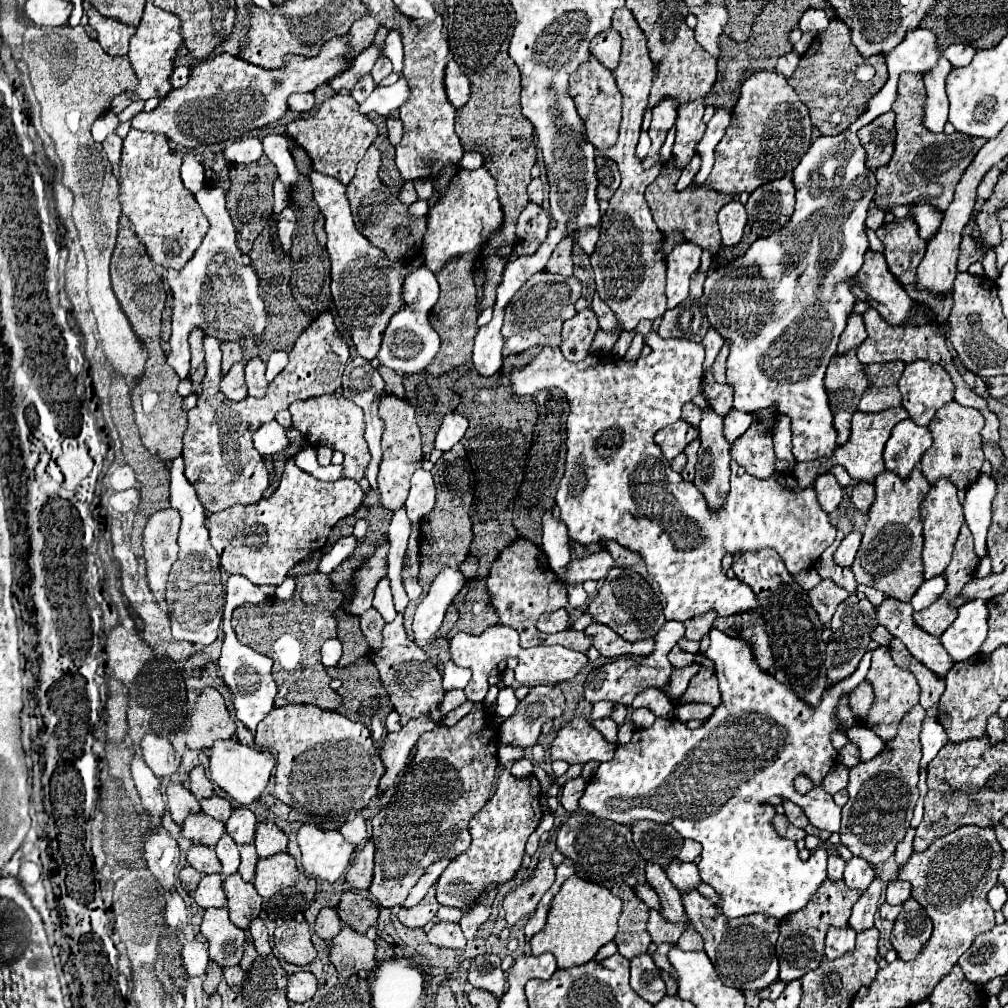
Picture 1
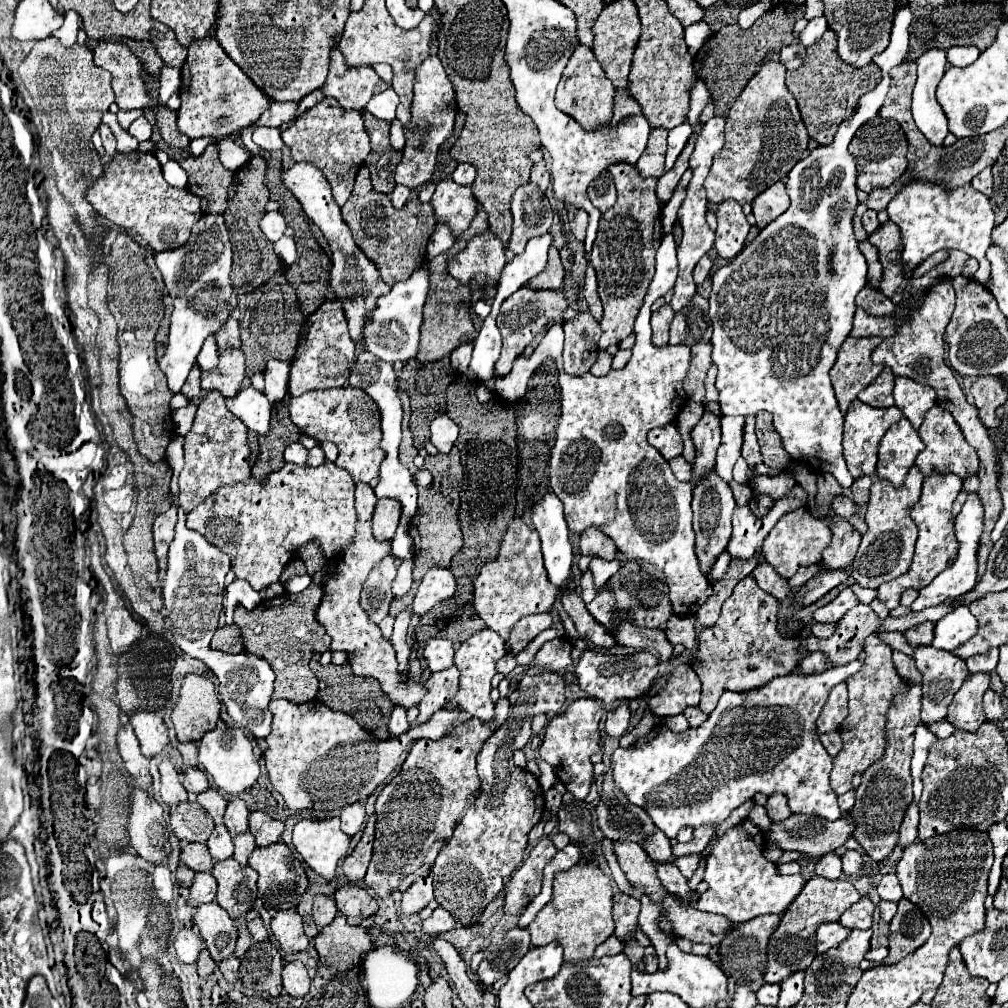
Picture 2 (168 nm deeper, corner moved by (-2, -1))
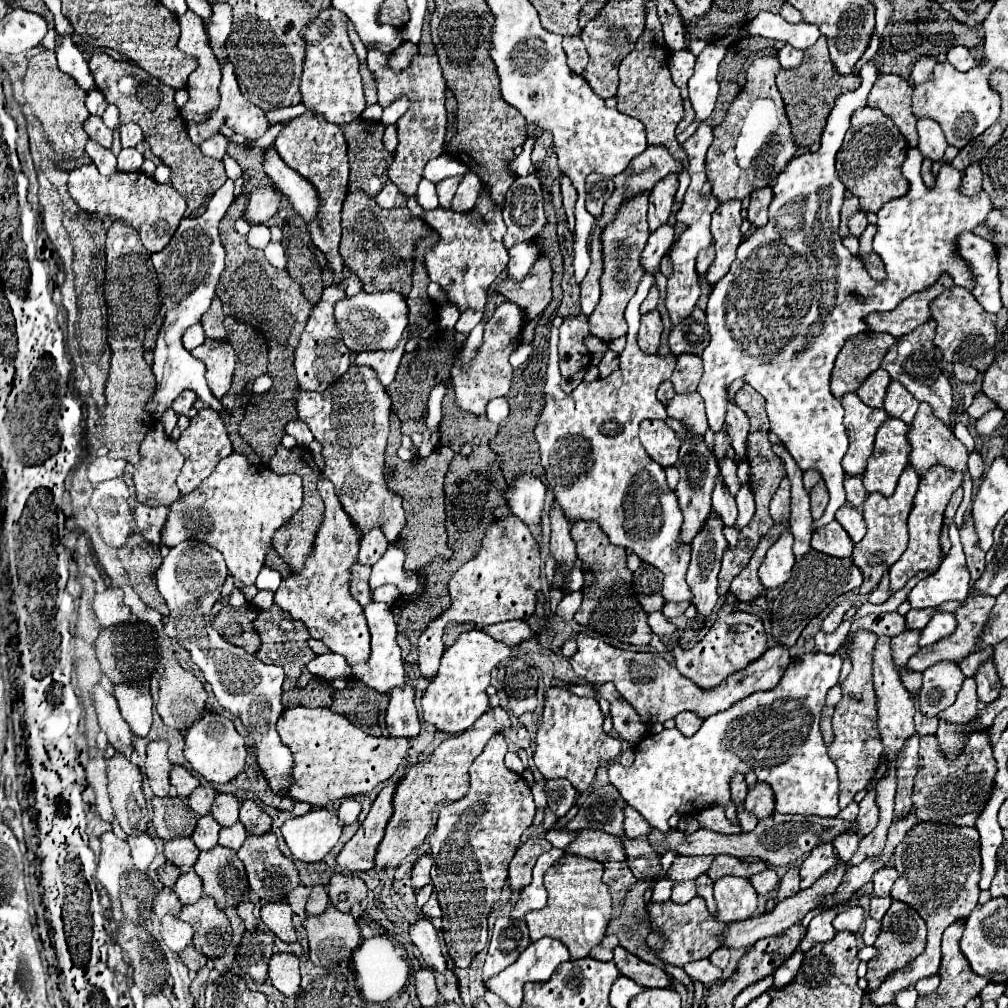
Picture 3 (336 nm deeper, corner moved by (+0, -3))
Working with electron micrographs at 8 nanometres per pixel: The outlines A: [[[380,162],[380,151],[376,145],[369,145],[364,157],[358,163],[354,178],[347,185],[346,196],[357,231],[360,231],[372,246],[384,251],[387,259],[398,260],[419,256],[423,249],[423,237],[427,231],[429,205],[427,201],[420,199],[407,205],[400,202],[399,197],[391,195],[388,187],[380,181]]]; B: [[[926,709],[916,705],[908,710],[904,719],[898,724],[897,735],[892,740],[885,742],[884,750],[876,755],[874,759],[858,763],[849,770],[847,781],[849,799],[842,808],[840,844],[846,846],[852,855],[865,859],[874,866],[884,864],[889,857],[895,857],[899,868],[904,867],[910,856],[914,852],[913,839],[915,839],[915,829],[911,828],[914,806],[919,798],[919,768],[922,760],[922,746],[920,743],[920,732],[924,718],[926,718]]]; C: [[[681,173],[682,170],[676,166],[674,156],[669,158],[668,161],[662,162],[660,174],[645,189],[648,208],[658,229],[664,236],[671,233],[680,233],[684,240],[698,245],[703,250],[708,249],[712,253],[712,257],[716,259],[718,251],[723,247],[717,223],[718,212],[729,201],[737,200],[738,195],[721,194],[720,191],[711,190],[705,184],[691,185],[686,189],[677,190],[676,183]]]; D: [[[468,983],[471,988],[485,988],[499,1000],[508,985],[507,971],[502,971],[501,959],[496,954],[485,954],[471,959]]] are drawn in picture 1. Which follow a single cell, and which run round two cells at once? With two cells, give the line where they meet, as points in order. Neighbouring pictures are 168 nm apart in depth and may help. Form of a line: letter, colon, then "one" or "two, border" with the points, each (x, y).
A: two, border (408, 205), (407, 212), (410, 216), (426, 216)
B: two, border (910, 827), (897, 843), (894, 855)
C: one
D: one

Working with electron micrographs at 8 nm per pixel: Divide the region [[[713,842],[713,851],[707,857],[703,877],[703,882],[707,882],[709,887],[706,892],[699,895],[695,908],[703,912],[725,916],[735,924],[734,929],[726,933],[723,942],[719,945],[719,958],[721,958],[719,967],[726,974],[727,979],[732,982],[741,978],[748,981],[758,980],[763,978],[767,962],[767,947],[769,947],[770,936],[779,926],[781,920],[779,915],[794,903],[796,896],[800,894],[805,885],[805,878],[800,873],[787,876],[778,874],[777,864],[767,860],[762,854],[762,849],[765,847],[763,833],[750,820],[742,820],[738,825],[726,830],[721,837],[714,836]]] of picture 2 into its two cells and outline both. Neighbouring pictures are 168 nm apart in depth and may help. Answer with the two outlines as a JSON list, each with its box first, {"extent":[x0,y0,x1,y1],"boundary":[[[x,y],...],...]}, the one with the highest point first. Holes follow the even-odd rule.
[{"extent":[696,820,805,925],"boundary":[[[742,820],[721,837],[714,836],[713,842],[713,851],[707,857],[703,877],[703,882],[707,882],[709,887],[699,895],[696,909],[725,916],[733,924],[740,925],[762,914],[783,914],[802,891],[805,878],[800,873],[779,875],[777,864],[764,857],[763,833],[752,821]]]},{"extent":[719,914,781,981],"boundary":[[[762,914],[756,916],[752,920],[747,920],[740,925],[735,925],[734,929],[731,929],[729,933],[726,933],[726,936],[723,937],[723,942],[719,945],[719,955],[721,958],[720,969],[726,974],[729,981],[740,980],[758,980],[763,978],[763,972],[766,968],[767,962],[767,947],[769,947],[770,936],[772,936],[774,930],[779,926],[781,918],[779,915],[774,914]]]}]

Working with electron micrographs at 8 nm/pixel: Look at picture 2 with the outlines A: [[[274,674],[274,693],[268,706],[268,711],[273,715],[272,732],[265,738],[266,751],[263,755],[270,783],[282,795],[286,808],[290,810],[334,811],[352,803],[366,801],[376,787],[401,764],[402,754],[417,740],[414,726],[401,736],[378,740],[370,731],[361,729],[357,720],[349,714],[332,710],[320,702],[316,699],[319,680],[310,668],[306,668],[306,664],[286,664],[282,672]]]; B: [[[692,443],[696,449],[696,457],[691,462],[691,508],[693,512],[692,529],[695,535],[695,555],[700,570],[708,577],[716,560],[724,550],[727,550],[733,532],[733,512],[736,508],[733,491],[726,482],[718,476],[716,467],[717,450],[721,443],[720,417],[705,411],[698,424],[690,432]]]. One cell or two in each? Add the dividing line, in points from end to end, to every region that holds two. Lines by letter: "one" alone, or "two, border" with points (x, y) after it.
A: two, border (271, 699), (285, 698), (296, 703), (304, 703), (310, 699), (315, 699)
B: two, border (715, 472), (712, 470), (693, 489)

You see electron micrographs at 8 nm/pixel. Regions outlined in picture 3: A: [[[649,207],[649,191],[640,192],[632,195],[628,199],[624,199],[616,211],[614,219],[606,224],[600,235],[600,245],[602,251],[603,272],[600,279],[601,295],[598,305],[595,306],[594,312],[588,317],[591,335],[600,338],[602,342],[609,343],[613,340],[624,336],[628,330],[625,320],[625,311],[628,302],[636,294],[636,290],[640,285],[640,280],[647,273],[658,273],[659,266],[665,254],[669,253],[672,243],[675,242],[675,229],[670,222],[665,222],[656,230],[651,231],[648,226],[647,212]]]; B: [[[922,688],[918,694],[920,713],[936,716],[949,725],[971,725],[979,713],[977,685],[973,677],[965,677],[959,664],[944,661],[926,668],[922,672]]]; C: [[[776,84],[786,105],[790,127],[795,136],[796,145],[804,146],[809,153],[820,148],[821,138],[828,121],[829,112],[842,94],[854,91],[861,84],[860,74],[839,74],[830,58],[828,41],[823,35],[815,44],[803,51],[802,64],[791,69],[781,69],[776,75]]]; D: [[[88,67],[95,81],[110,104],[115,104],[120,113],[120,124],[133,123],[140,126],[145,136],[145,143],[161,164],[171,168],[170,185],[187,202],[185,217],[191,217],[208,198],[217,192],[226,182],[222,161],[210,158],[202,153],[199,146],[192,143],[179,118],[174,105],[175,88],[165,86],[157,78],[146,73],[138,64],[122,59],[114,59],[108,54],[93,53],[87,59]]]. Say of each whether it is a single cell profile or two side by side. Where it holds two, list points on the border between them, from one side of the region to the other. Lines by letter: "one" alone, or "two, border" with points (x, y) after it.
A: two, border (651, 231), (647, 237), (641, 257), (642, 264), (647, 272)
B: two, border (965, 677), (955, 700), (941, 711), (937, 717)
C: one
D: one

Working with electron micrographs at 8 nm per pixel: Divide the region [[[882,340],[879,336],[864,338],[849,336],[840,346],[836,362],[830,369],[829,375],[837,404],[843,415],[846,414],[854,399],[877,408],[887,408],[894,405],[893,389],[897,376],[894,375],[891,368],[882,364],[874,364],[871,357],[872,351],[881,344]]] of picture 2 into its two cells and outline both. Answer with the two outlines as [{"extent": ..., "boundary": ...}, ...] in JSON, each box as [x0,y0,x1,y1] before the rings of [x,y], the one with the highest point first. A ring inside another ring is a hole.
[{"extent":[829,336,885,414],"boundary":[[[849,336],[838,351],[836,362],[829,375],[838,406],[846,414],[852,400],[857,399],[868,384],[880,375],[885,365],[874,364],[871,354],[882,338]]]},{"extent":[857,367,896,408],"boundary":[[[884,367],[880,375],[868,384],[867,388],[864,388],[862,392],[858,393],[857,400],[877,408],[893,406],[893,389],[896,377],[891,368]]]}]

